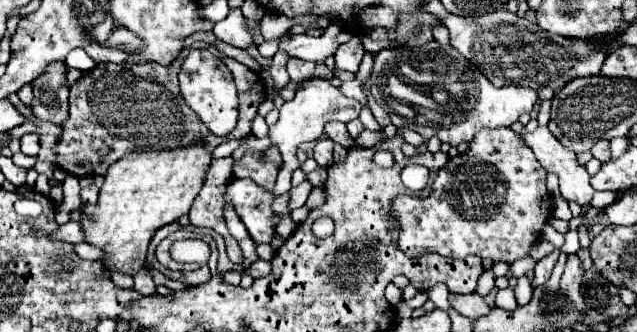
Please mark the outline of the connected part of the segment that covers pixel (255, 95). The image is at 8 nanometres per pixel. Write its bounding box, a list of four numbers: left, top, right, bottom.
[224,59,266,141]

